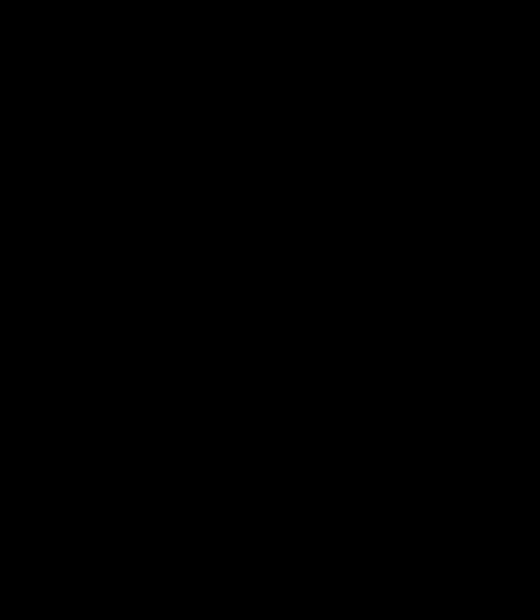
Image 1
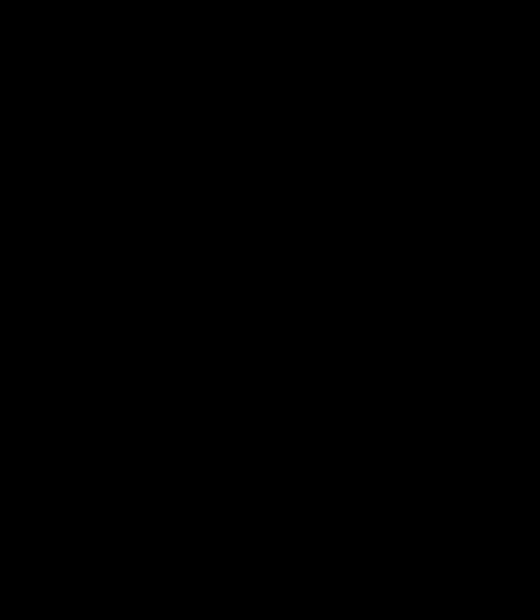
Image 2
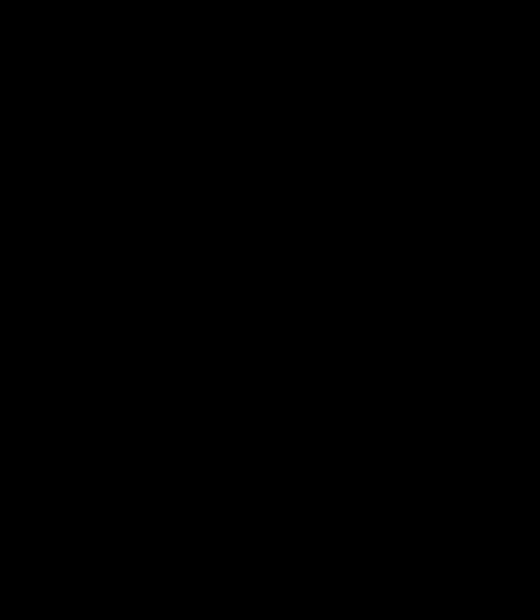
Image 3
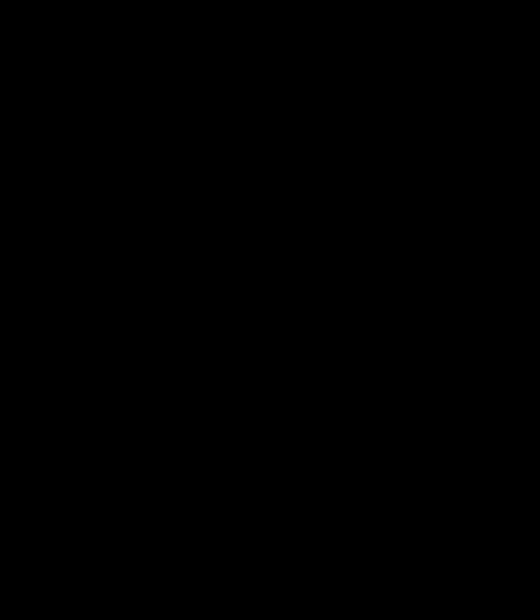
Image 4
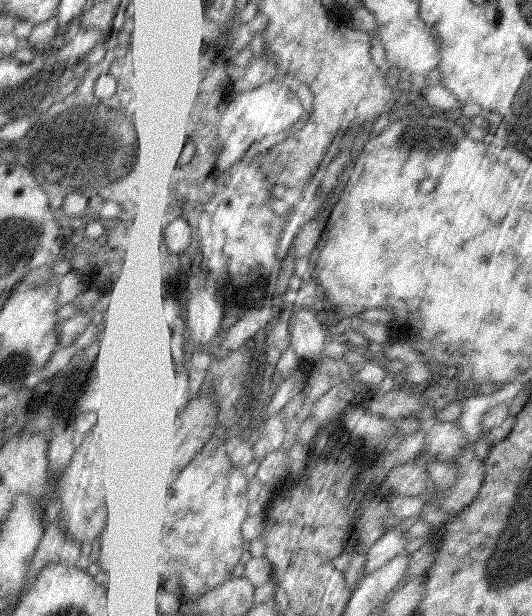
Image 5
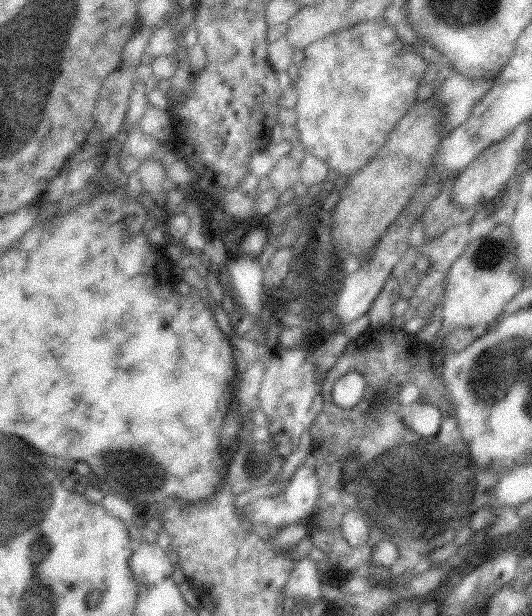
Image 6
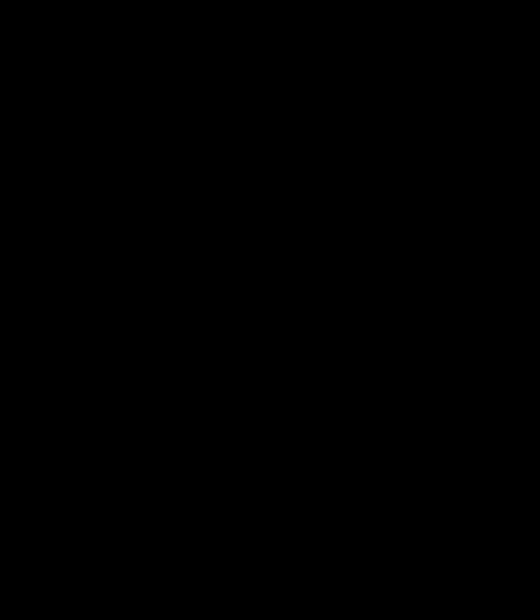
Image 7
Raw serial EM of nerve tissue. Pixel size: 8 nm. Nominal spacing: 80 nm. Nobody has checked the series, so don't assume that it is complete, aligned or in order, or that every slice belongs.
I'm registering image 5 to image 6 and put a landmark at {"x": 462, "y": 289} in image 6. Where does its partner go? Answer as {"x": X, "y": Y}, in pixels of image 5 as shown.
{"x": 33, "y": 332}

